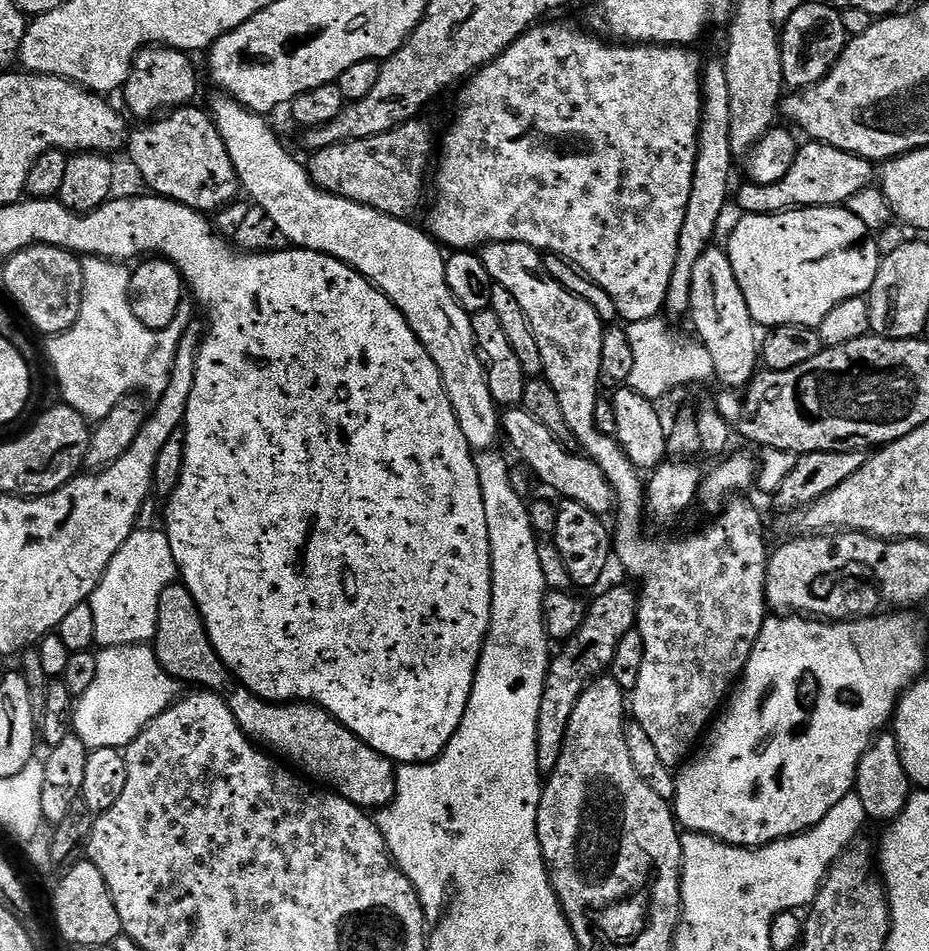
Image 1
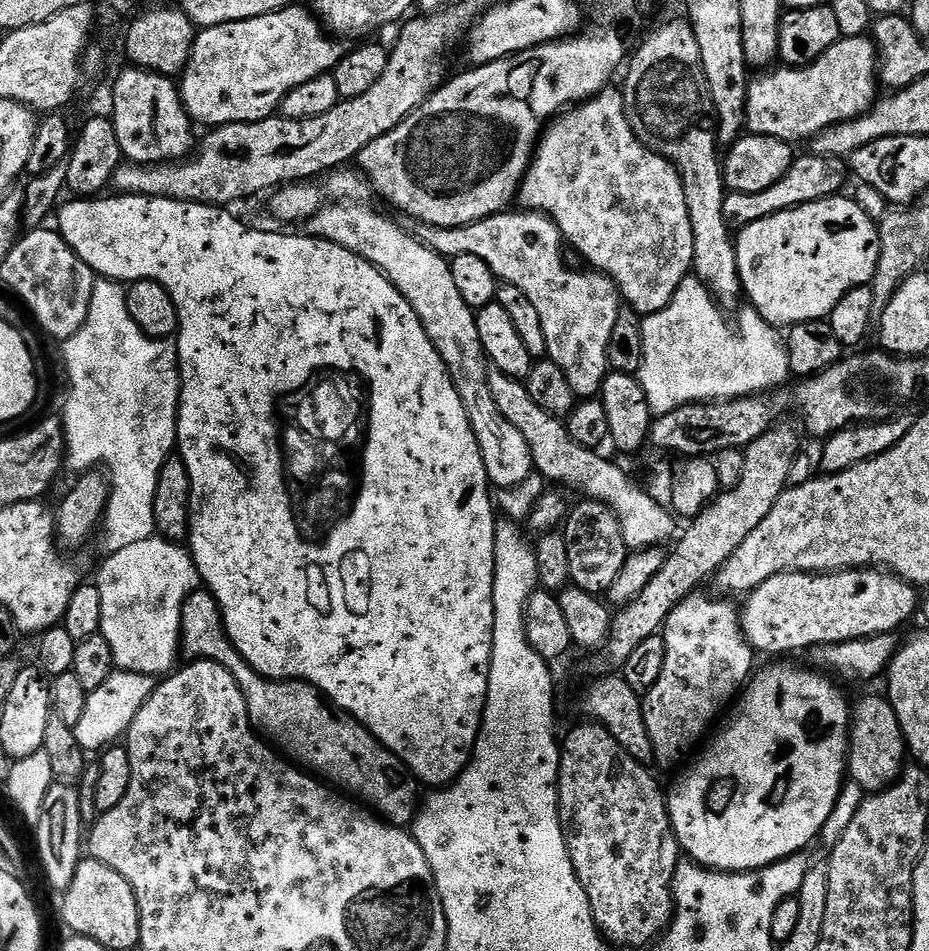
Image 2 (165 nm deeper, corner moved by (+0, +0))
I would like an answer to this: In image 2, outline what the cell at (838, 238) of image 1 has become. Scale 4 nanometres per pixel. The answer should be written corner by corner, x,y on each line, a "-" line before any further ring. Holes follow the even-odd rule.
844,194
800,204
796,208
748,224
739,229
734,243
743,295
760,317
773,326
791,326
831,317
834,306
842,302
848,291
871,285
880,253
877,221
868,217
855,199
848,197
847,200

